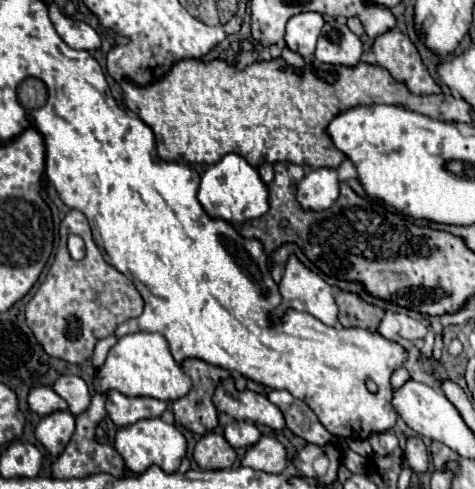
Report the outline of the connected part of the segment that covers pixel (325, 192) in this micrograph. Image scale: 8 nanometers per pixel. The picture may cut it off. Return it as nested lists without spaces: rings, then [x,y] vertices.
[[[319,168],[307,174],[297,186],[297,200],[303,210],[327,210],[339,198],[337,172],[331,168]]]

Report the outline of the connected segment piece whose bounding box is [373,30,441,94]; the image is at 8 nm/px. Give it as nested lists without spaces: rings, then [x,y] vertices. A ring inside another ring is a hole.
[[[391,30],[383,36],[377,36],[373,42],[373,54],[377,58],[377,64],[389,70],[395,80],[407,84],[413,94],[441,92],[439,84],[431,78],[429,70],[425,68],[417,46],[407,34]]]

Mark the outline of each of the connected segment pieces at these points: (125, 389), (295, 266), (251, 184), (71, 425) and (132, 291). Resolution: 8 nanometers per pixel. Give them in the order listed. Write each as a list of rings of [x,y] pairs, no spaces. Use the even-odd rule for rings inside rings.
[[[137,332],[119,338],[119,342],[109,350],[105,364],[93,378],[93,388],[95,392],[117,390],[125,396],[151,396],[163,402],[173,402],[191,390],[191,378],[173,360],[169,344],[161,334]]]
[[[291,256],[285,266],[279,292],[283,296],[283,308],[309,312],[323,324],[337,326],[337,304],[333,300],[331,286],[305,268],[295,256]]]
[[[227,154],[221,162],[213,164],[209,170],[205,170],[201,174],[201,186],[199,186],[197,198],[209,218],[225,220],[231,226],[259,218],[269,208],[267,186],[259,178],[259,172],[245,158],[241,158],[237,154]]]
[[[53,412],[39,422],[35,438],[43,444],[43,448],[49,452],[51,458],[57,458],[71,440],[73,430],[75,430],[75,416],[71,412]]]
[[[71,210],[63,218],[59,234],[61,240],[55,260],[37,294],[29,300],[25,316],[27,326],[33,330],[35,338],[49,356],[81,364],[91,358],[97,340],[115,334],[119,324],[143,312],[143,298],[127,276],[103,260],[97,244],[93,242],[89,222],[79,210]],[[69,234],[79,234],[85,240],[87,256],[81,262],[65,258],[65,240]]]

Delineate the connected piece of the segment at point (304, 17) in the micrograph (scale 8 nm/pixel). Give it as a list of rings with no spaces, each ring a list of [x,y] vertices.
[[[303,12],[303,14],[293,16],[287,22],[287,32],[285,32],[287,48],[301,54],[303,58],[311,56],[323,24],[325,20],[317,12]]]

